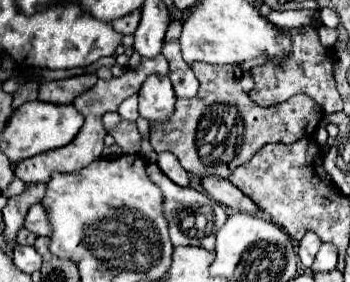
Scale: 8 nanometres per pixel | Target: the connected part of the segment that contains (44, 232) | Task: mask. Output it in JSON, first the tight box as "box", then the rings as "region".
{"box":[24,204,50,236],"region":[[[34,204],[30,208],[30,212],[26,214],[24,228],[34,232],[36,236],[48,236],[50,234],[50,226],[48,226],[48,220],[46,220],[46,210],[44,210],[42,204]]]}

